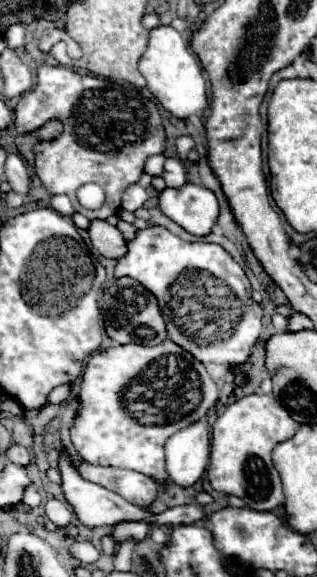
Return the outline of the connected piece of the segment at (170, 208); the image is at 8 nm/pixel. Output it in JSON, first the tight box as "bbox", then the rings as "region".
{"bbox":[160,183,220,237],"region":[[[186,183],[180,189],[164,189],[160,193],[160,209],[188,233],[198,237],[212,231],[220,213],[216,195],[194,183]]]}

